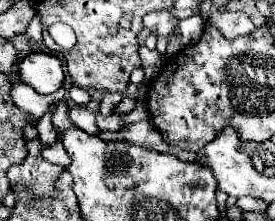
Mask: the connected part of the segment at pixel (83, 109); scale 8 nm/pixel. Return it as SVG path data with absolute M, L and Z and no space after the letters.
M69 106L69 120L77 126L77 128L81 128L81 130L85 130L85 132L89 132L89 134L97 134L99 132L99 128L97 128L97 124L95 124L95 116L97 116L97 110L95 108L89 108L89 106Z

